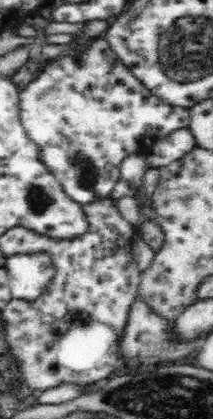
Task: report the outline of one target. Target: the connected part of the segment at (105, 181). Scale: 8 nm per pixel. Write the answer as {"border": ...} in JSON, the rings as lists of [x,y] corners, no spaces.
{"border":[[[103,37],[92,40],[80,53],[65,53],[49,59],[35,80],[19,89],[19,115],[26,134],[38,145],[40,160],[59,180],[65,193],[81,205],[109,198],[114,185],[121,179],[119,167],[126,156],[146,155],[158,139],[190,124],[188,109],[164,103],[152,94],[118,60]]]}

